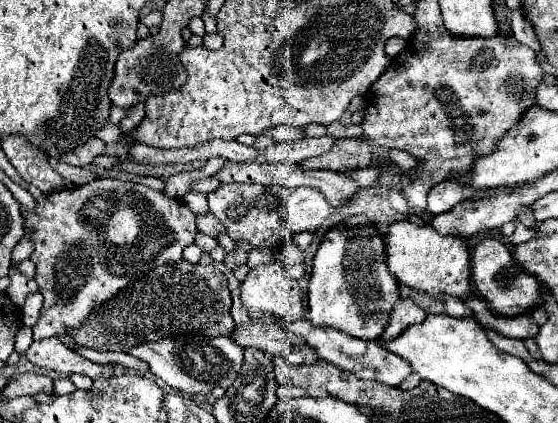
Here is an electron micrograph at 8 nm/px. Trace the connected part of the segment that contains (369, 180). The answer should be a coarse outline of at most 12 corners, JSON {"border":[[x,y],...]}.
{"border":[[374,167],[348,173],[360,187],[376,185],[382,171]]}

